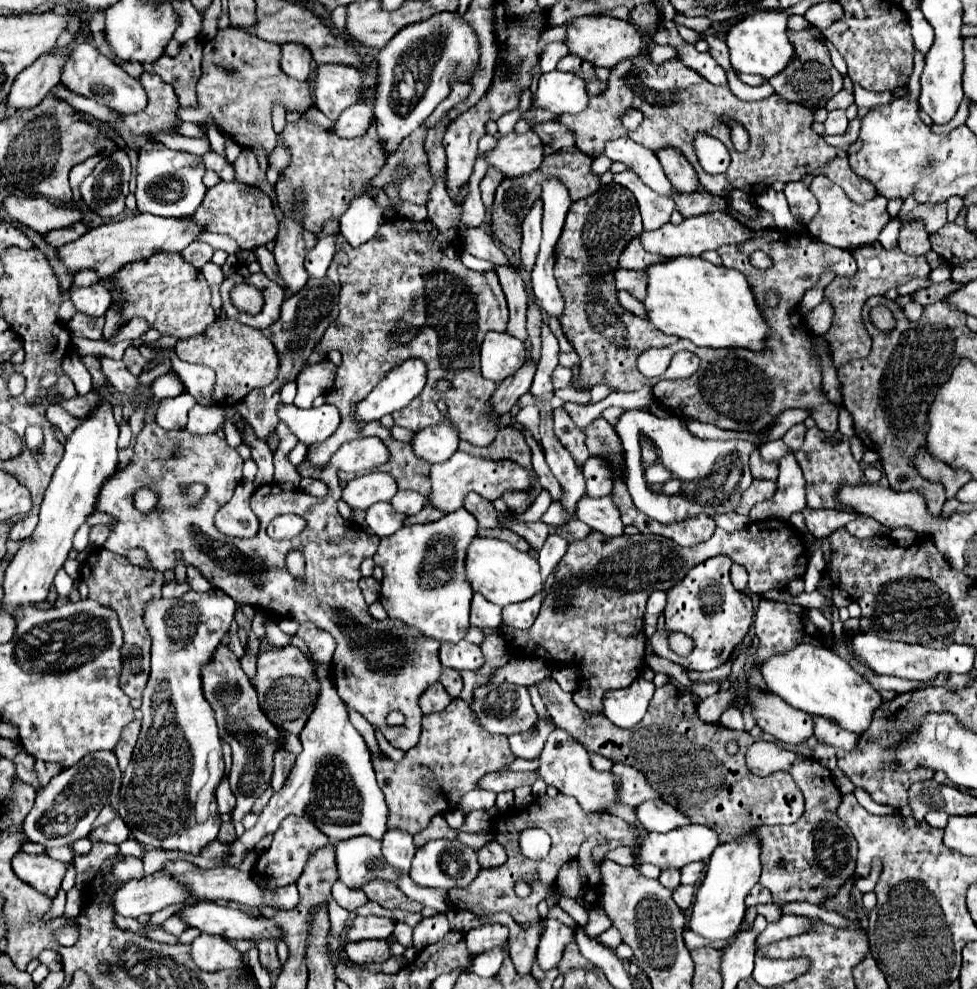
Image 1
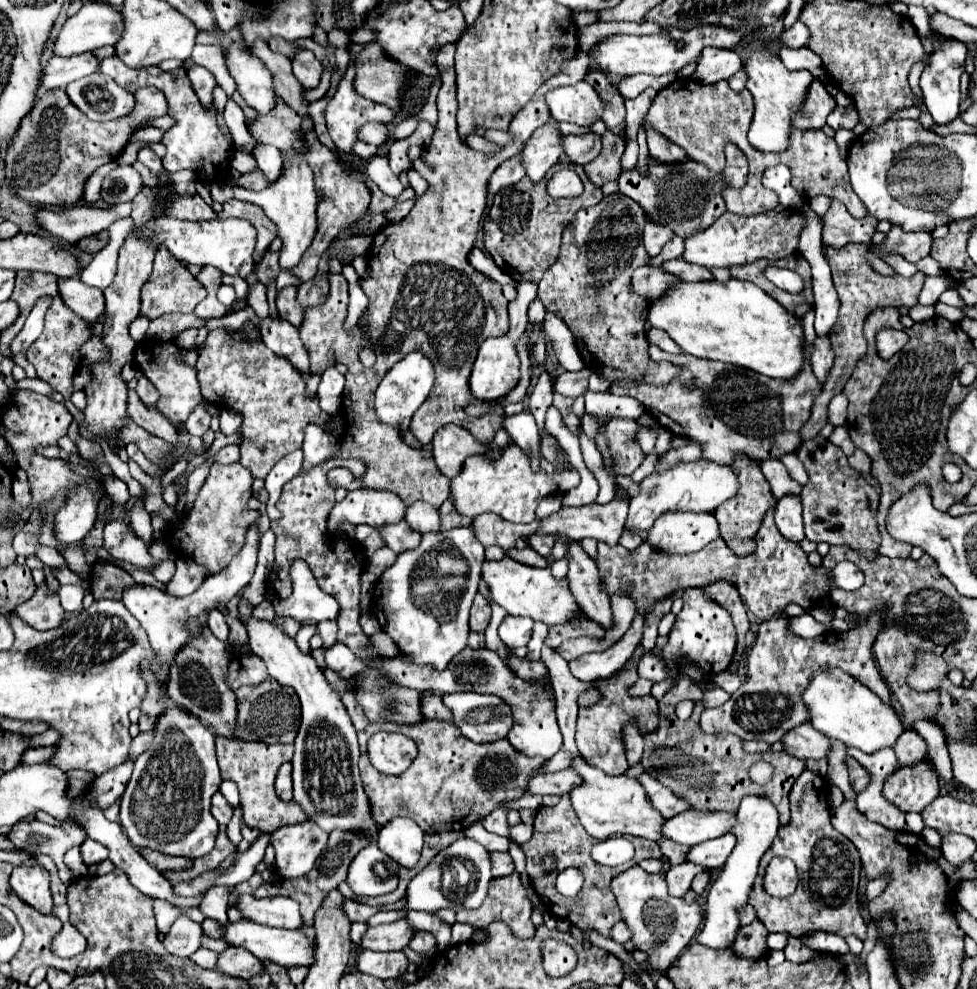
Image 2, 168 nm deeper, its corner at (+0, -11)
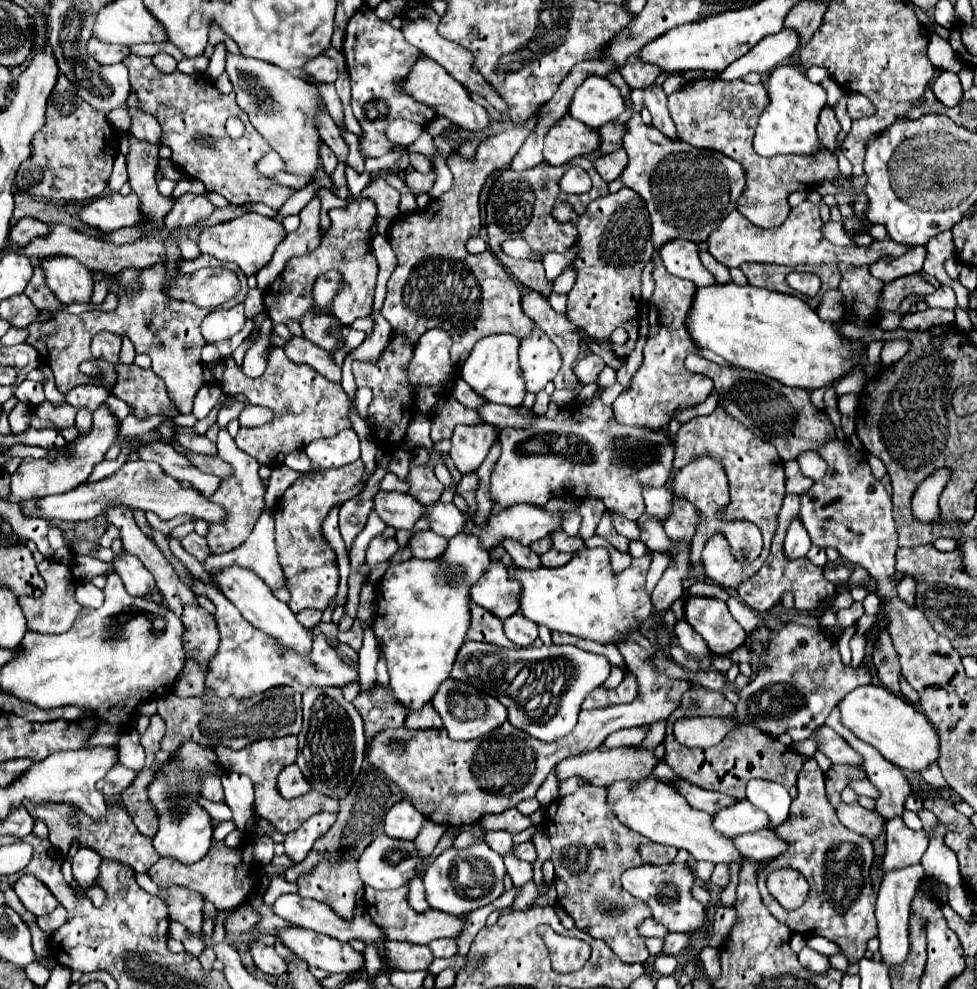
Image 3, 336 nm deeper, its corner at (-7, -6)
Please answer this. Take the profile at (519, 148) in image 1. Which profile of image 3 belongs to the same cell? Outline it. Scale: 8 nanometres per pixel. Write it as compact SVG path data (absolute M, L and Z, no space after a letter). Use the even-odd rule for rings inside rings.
M570 114L560 118L544 138L544 160L552 166L570 162L576 156L592 154L600 148L598 130L588 128L584 122Z

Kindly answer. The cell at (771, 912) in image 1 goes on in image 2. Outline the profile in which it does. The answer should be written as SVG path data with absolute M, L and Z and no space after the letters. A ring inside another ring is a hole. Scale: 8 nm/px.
M787 933L787 945L785 945L783 953L785 953L785 957L787 957L789 961L793 961L793 963L813 959L813 951L811 951L809 947L805 947L799 937L793 937L793 935L789 935L789 933Z

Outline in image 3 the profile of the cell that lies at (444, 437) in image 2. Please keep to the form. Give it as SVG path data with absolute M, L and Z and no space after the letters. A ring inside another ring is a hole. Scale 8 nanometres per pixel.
M474 424L474 426L456 426L452 434L450 458L462 474L478 470L484 462L490 446L494 444L498 430L490 424Z

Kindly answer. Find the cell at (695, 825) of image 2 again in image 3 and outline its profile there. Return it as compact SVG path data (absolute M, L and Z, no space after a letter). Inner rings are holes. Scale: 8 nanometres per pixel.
M740 800L732 808L722 808L714 814L714 828L724 836L734 838L738 834L770 828L770 818L766 812L756 810L748 800Z

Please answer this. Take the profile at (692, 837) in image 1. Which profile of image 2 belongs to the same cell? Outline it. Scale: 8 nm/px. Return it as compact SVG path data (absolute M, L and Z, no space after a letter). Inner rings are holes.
M727 833L717 839L709 839L699 845L693 845L687 851L685 859L713 871L725 863L725 857L733 851L733 847L735 847L735 837L733 837L733 833Z

